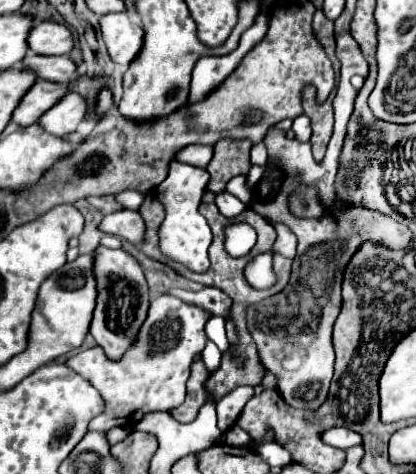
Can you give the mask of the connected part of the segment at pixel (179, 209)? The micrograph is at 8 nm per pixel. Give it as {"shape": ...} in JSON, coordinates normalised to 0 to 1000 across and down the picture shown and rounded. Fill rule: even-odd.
{"shape":[[[411,340],[406,344],[406,369],[401,378],[373,399],[373,416],[387,420],[397,432],[397,466],[382,479],[382,504],[387,504],[387,525],[401,542],[411,542],[425,555],[440,555],[459,572],[488,576],[502,563],[498,546],[498,525],[507,517],[507,483],[493,466],[493,458],[474,445],[483,416],[493,407],[502,382],[502,365],[493,357],[469,357],[464,348]]]}

